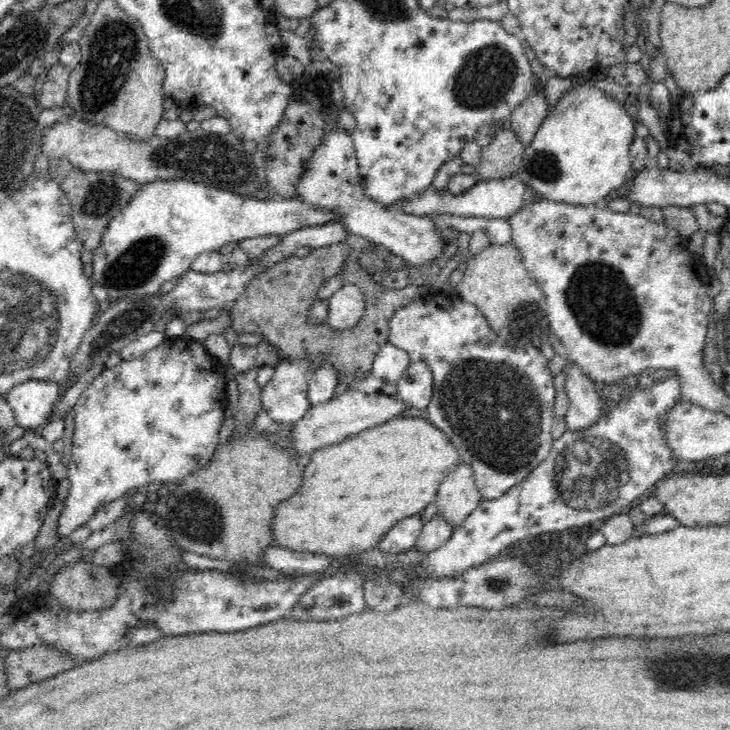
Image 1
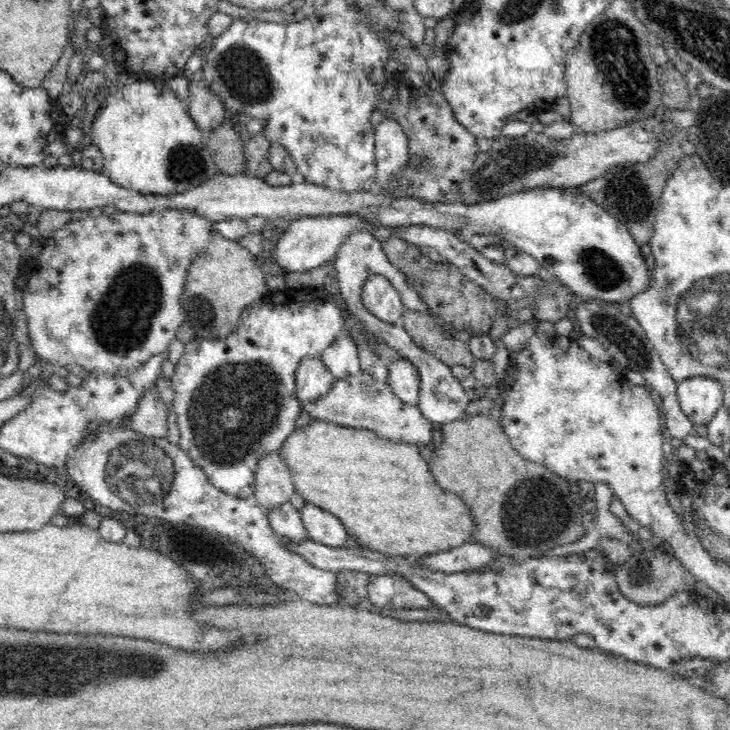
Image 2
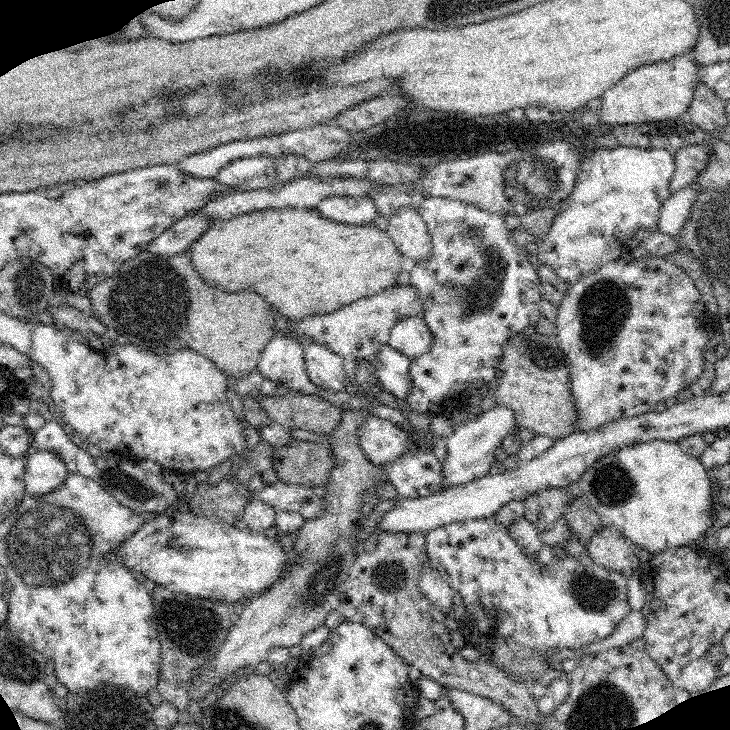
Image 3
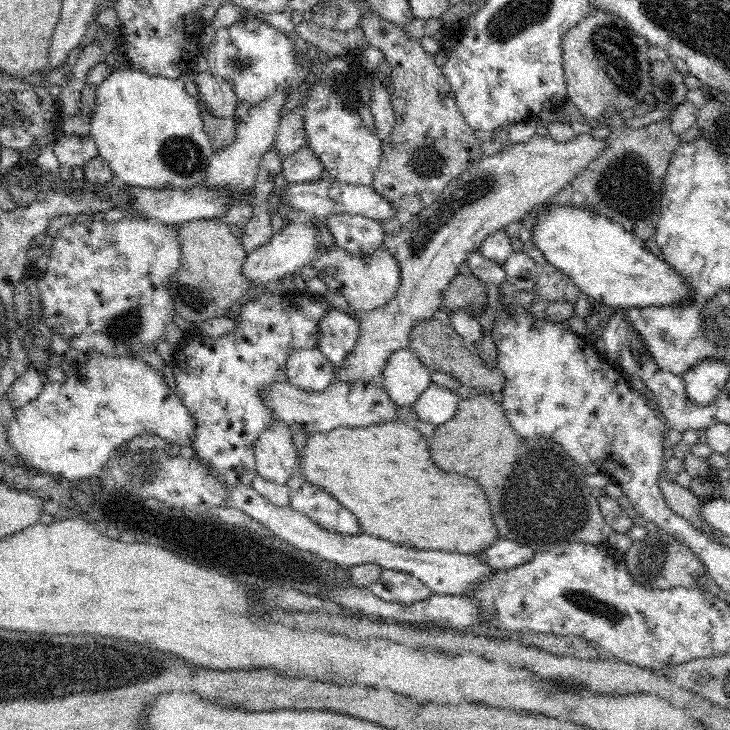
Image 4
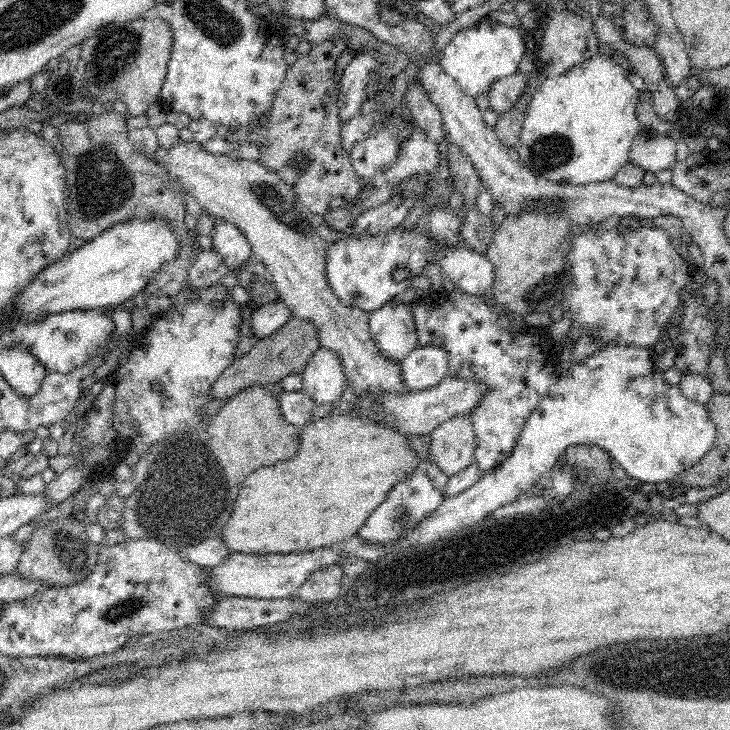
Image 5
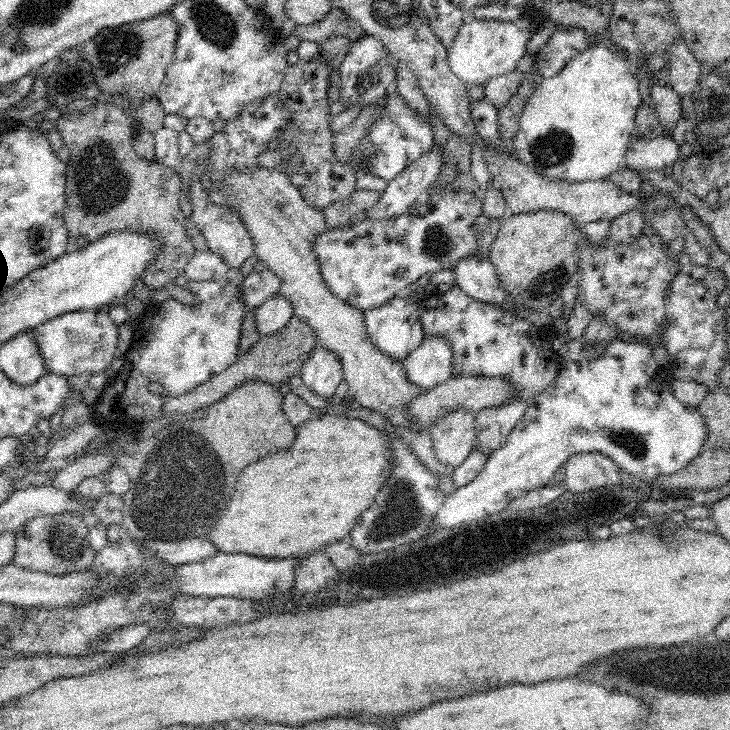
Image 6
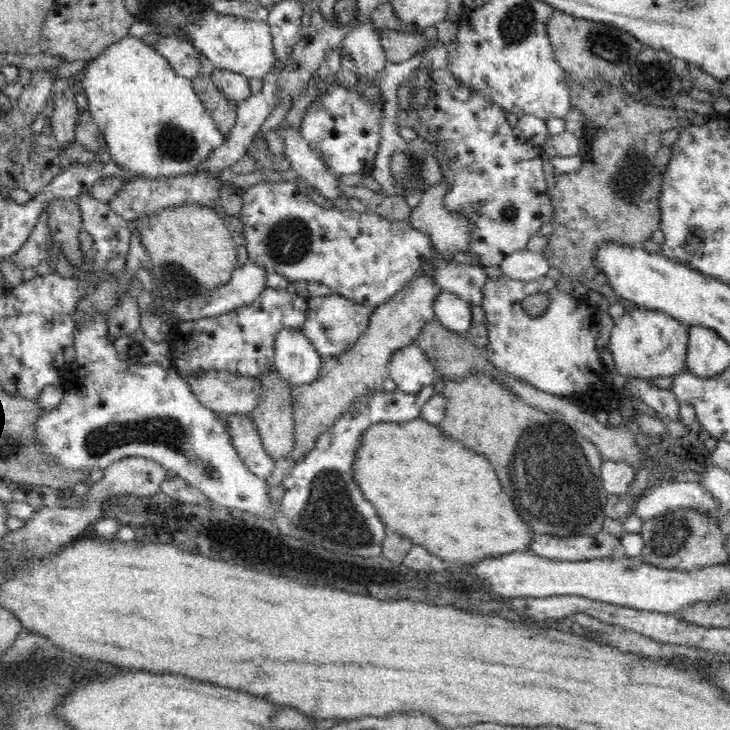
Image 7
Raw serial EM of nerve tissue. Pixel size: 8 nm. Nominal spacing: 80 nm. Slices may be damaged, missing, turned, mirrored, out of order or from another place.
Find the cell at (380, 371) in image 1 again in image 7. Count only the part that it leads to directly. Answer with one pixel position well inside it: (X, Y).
(334, 324)

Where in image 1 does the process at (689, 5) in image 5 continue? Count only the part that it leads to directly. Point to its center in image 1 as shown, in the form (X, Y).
(701, 45)

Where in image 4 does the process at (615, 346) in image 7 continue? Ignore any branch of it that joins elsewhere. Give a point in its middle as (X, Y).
(720, 227)

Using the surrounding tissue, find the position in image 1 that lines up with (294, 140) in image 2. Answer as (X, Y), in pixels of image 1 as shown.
(435, 140)

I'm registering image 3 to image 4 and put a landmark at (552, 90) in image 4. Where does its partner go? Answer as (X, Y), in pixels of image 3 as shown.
(298, 691)

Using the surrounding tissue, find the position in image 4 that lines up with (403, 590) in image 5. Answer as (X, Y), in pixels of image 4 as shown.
(326, 590)

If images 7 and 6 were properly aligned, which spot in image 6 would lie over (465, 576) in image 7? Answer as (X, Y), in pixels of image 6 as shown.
(264, 576)

